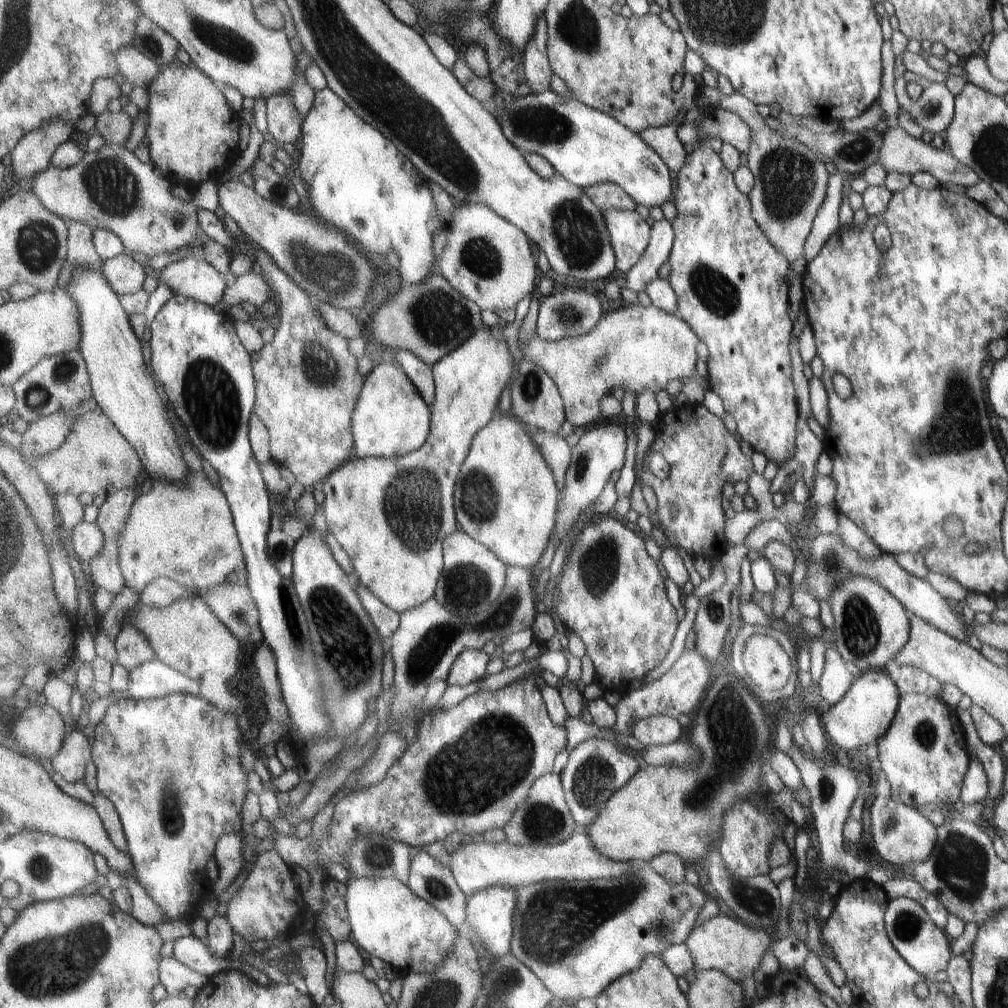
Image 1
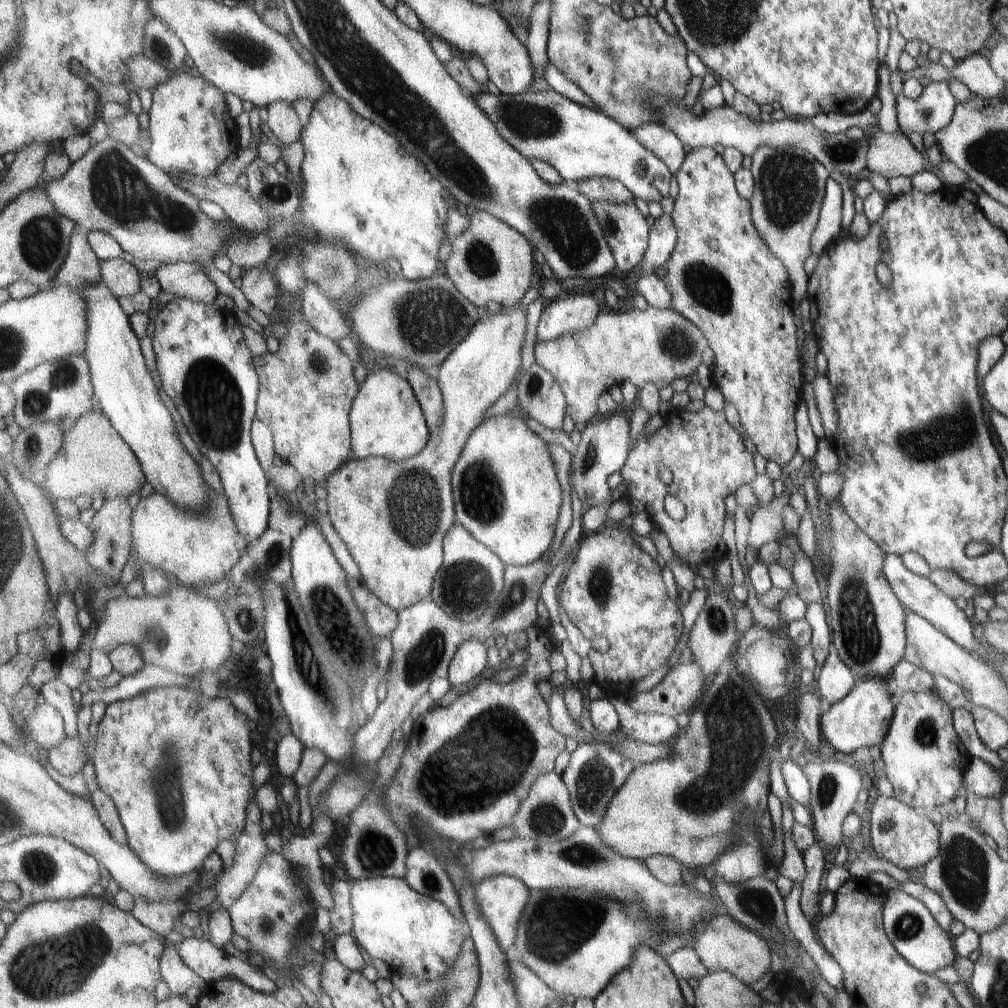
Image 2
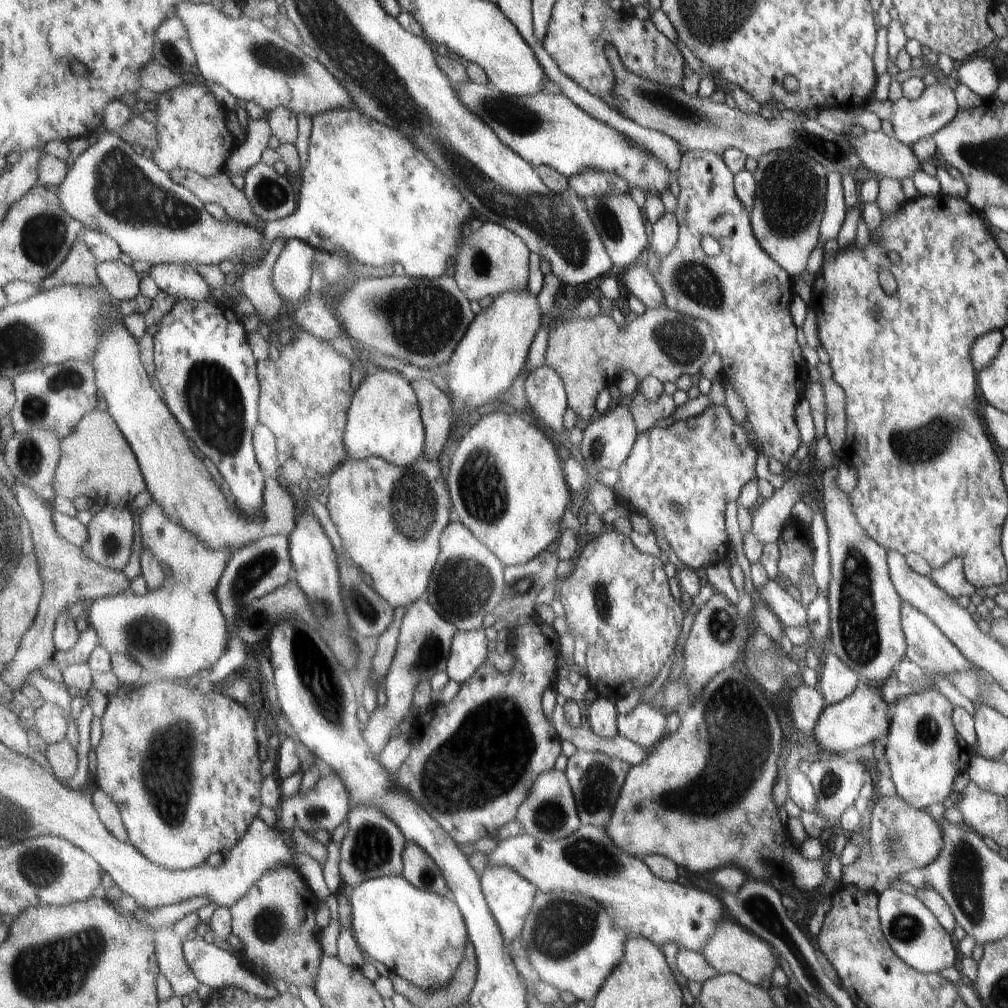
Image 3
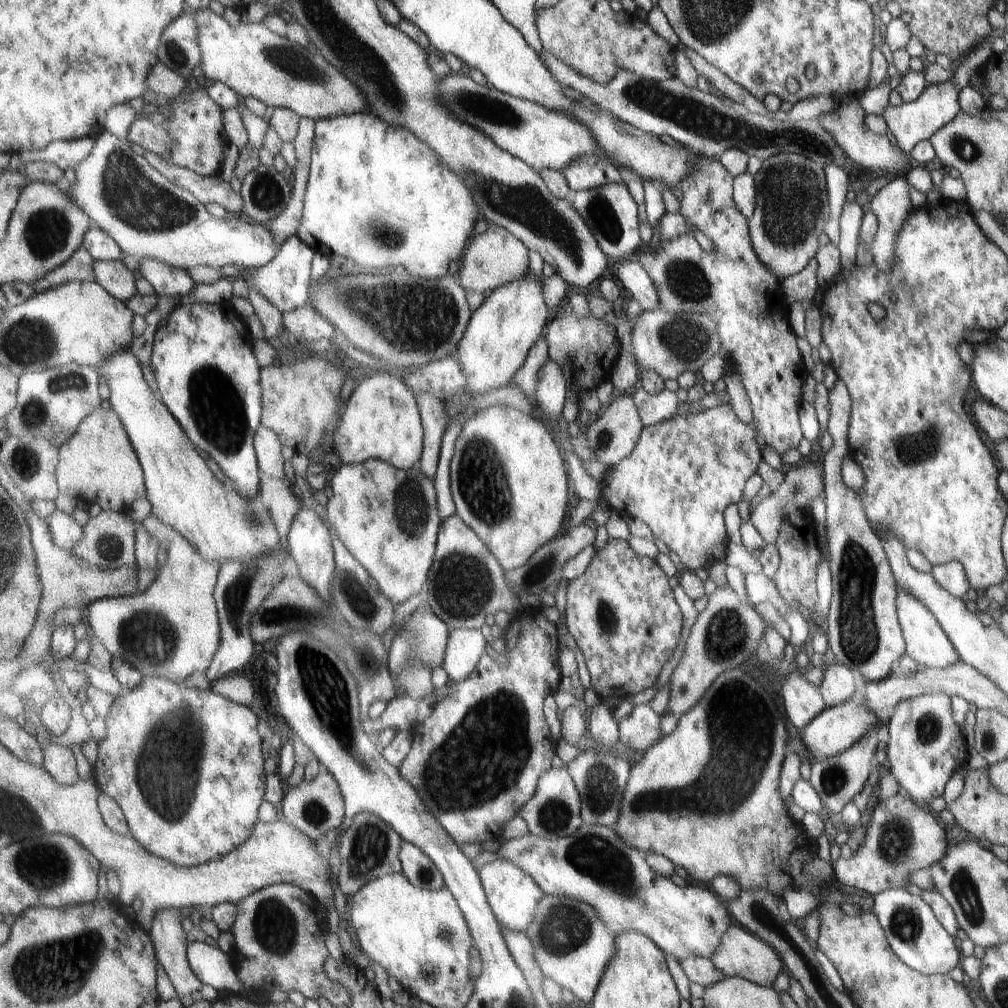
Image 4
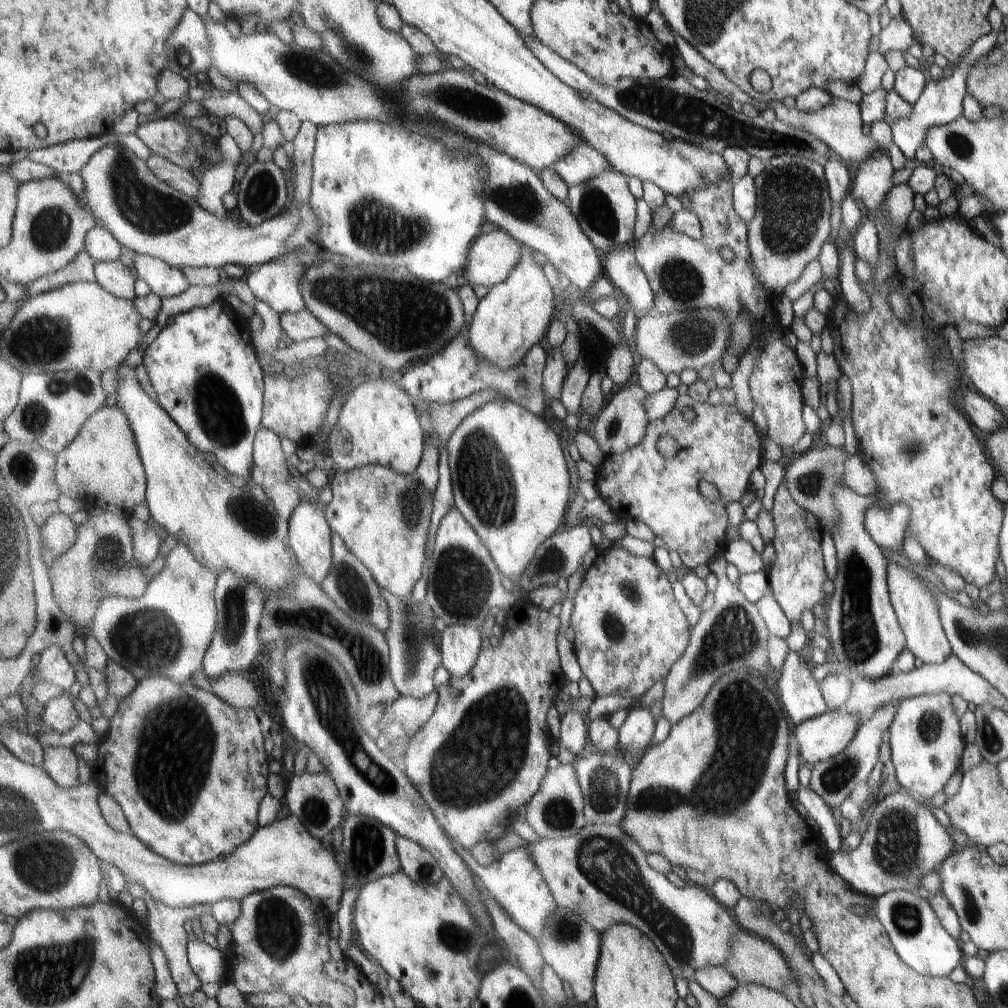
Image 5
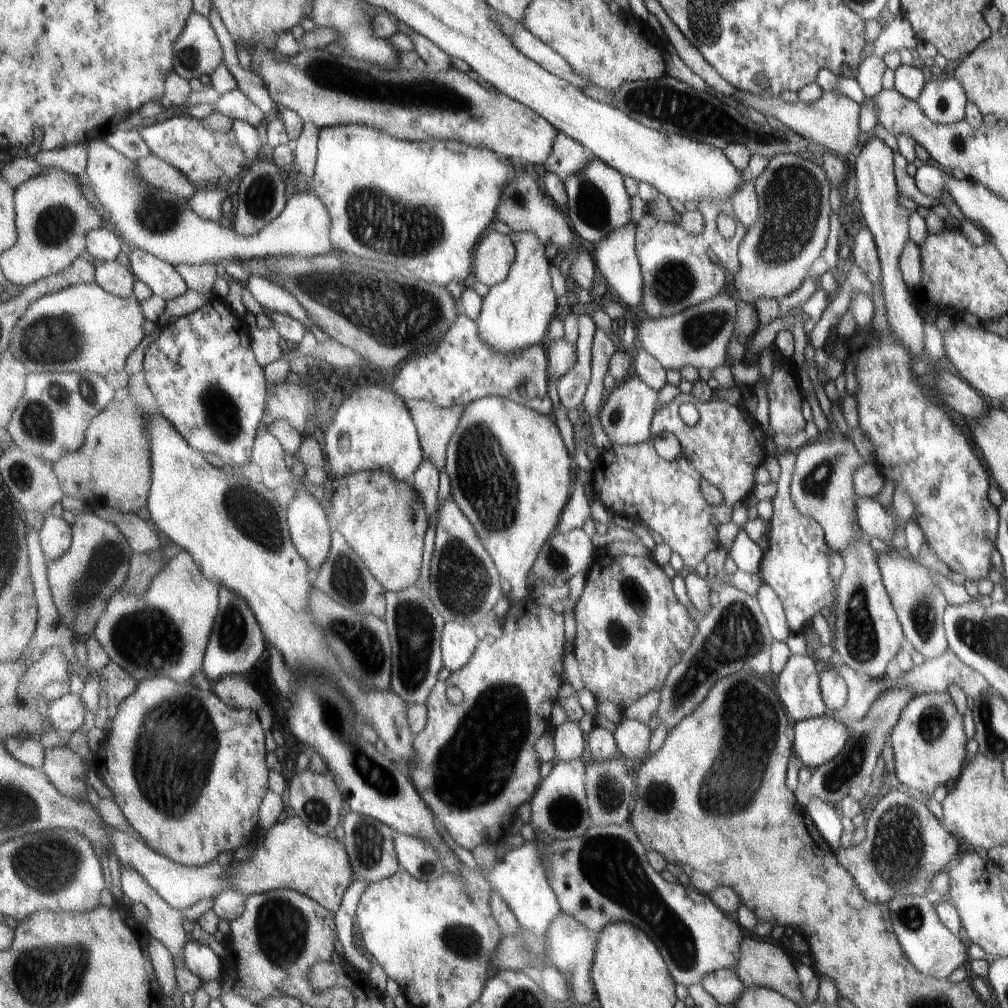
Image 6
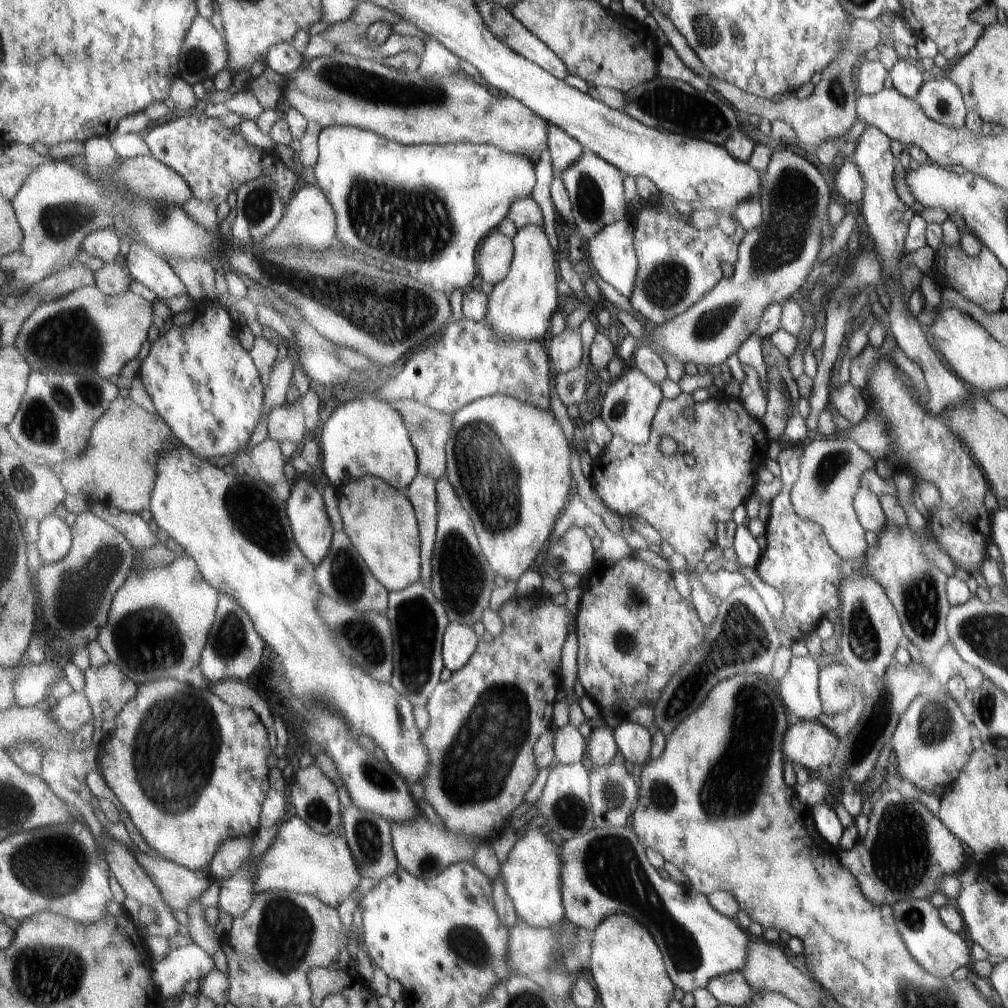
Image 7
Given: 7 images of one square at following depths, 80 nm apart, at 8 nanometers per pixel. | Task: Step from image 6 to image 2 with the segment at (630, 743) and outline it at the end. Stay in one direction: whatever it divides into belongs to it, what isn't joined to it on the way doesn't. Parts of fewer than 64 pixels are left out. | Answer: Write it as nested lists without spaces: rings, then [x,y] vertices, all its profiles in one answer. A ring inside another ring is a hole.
[[[607,695],[607,698],[615,705],[620,718],[620,731],[627,738],[658,745],[673,743],[680,735],[681,729],[674,717],[660,713],[637,713],[623,698],[615,695]]]

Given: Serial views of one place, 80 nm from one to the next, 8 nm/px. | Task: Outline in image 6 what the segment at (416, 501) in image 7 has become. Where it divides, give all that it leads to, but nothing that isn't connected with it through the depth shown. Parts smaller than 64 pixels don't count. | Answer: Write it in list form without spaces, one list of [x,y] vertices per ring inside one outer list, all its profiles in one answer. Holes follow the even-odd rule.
[[[424,459],[412,480],[412,486],[418,492],[424,504],[429,526],[433,524],[434,518],[438,516],[440,475],[440,470],[432,461]]]

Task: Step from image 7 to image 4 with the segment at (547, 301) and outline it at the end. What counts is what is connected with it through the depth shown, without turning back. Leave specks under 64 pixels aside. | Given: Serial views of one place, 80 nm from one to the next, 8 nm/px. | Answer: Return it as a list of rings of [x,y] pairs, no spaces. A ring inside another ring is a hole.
[[[530,271],[522,279],[489,293],[479,310],[472,314],[468,331],[458,346],[469,375],[467,396],[507,385],[524,366],[535,343],[545,336],[547,322],[549,307],[545,300],[544,284]]]

